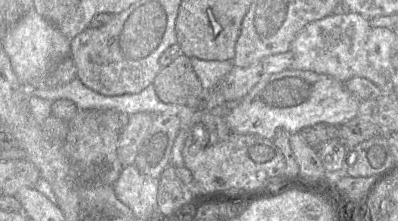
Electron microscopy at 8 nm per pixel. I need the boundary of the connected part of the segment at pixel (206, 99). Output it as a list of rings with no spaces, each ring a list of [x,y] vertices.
[[[184,54],[162,67],[153,85],[158,97],[166,103],[209,110],[226,102],[216,86],[210,91],[203,88],[193,70],[191,58]]]

